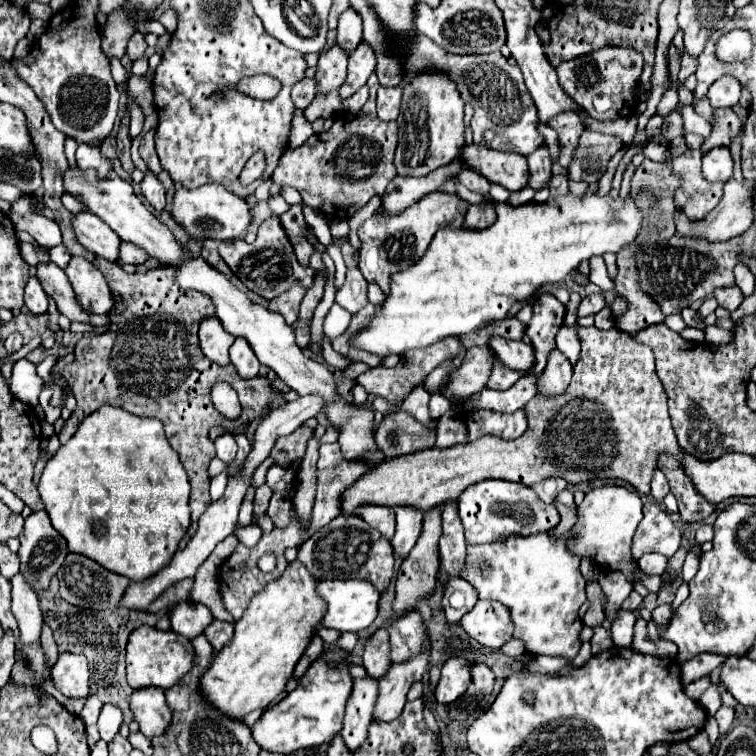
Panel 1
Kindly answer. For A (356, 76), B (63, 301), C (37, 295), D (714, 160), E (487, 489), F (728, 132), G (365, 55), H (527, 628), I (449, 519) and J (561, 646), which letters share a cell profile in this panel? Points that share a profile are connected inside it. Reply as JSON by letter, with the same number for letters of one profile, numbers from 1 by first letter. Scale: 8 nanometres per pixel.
{"A":1,"B":2,"C":3,"D":4,"E":5,"F":6,"G":1,"H":7,"I":8,"J":7}

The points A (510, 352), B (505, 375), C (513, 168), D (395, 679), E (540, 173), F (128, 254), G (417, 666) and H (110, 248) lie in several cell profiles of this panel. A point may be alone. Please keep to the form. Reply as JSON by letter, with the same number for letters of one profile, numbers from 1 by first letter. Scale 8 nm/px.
{"A":1,"B":2,"C":3,"D":4,"E":5,"F":6,"G":4,"H":7}

